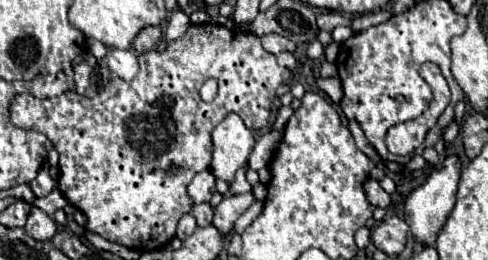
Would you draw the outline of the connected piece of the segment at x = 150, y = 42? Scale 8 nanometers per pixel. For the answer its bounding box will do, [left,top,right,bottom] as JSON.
[133,27,161,53]

